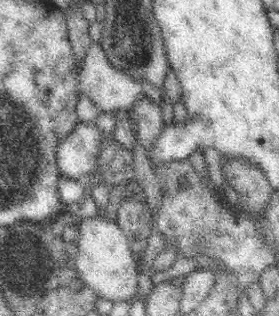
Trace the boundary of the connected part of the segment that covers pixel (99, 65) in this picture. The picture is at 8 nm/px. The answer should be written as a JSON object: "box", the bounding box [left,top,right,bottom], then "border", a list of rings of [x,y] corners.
{"box":[75,42,164,114],"border":[[[91,42],[83,62],[79,64],[78,76],[75,83],[77,83],[77,89],[79,89],[79,96],[87,97],[91,100],[91,103],[99,109],[99,114],[113,113],[115,110],[126,110],[128,112],[141,96],[148,96],[157,103],[161,102],[164,98],[163,90],[155,89],[155,87],[151,87],[147,82],[134,80],[131,76],[116,70],[109,63],[103,47],[96,42]]]}

